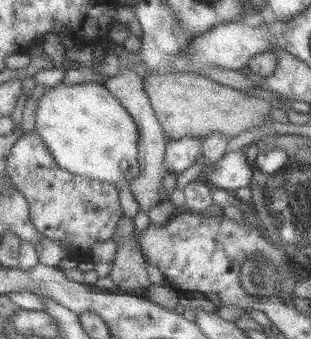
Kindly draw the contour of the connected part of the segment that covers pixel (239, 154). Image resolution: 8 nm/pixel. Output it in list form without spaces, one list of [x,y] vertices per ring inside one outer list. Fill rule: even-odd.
[[[241,149],[228,151],[221,162],[208,170],[205,177],[214,186],[233,192],[238,188],[250,188],[253,174],[254,169],[245,155],[245,150]]]

